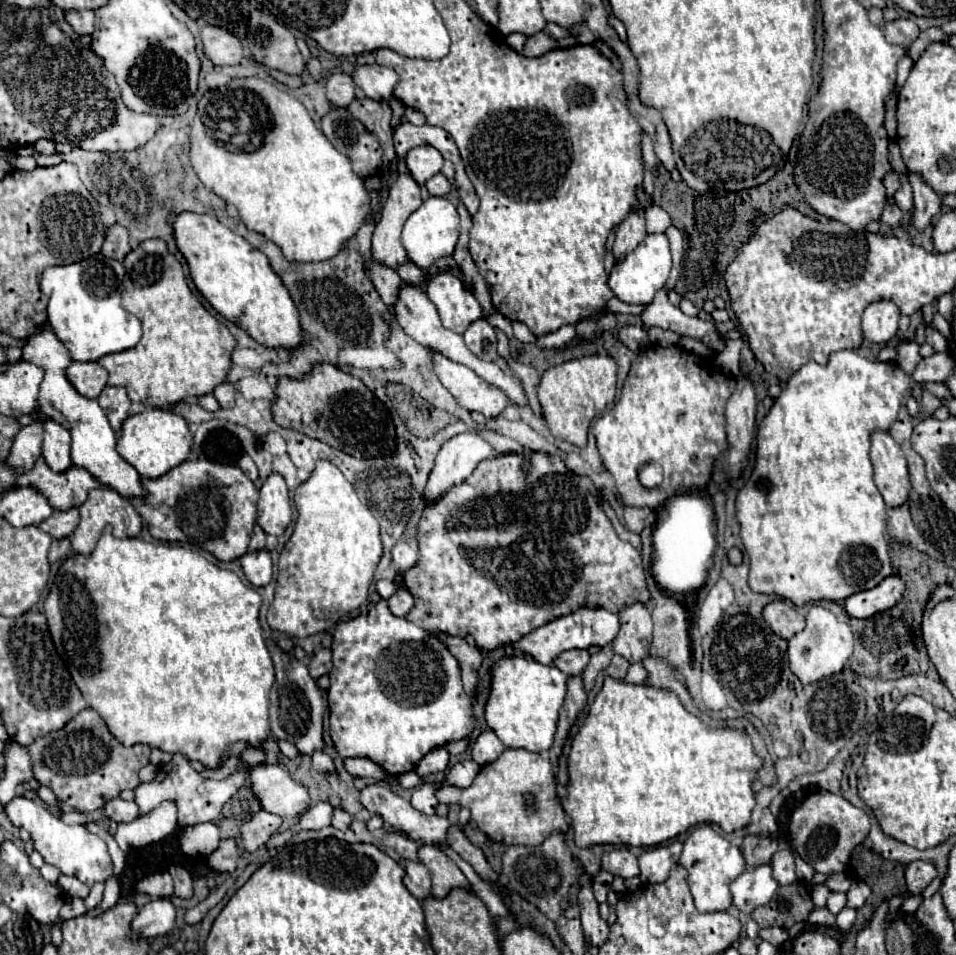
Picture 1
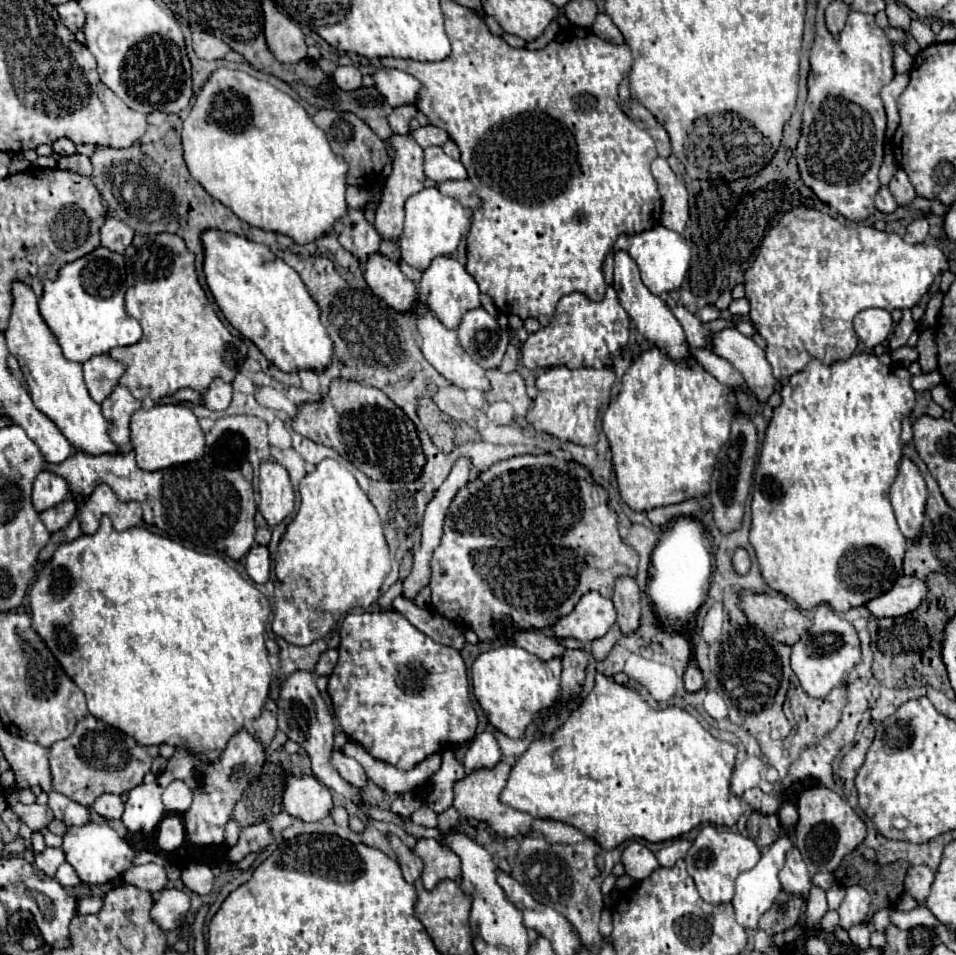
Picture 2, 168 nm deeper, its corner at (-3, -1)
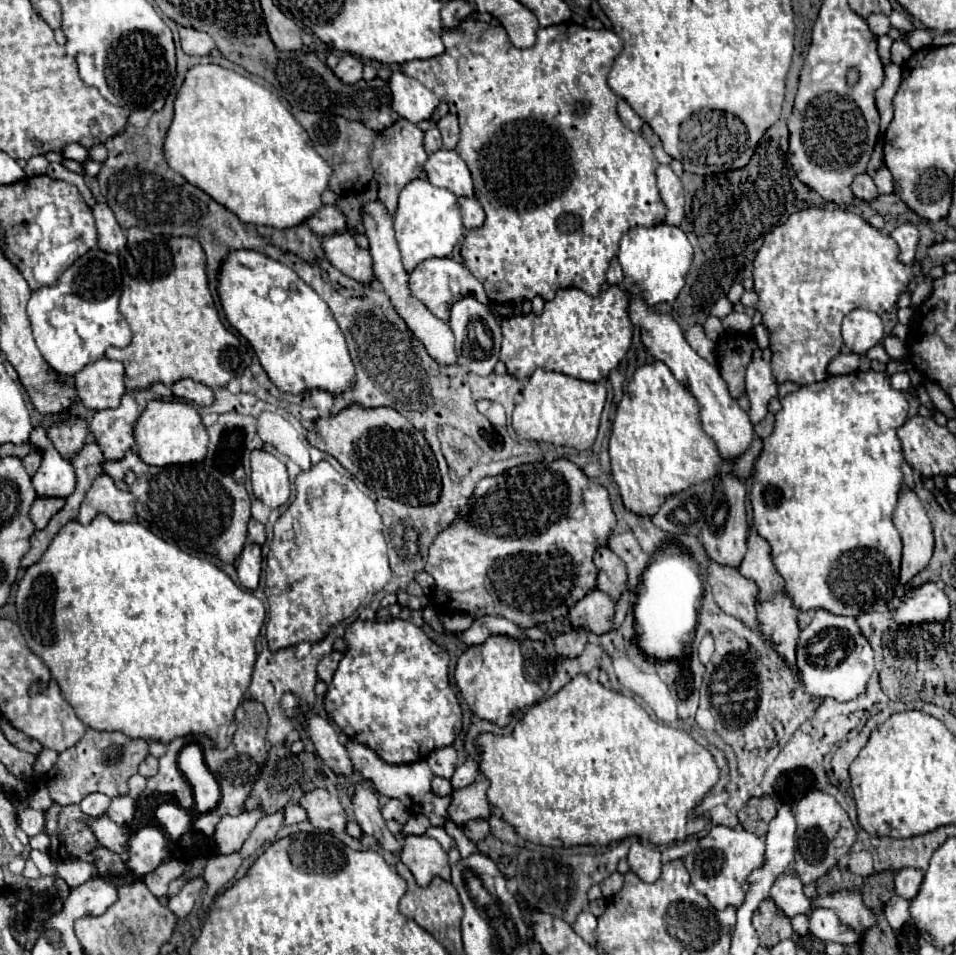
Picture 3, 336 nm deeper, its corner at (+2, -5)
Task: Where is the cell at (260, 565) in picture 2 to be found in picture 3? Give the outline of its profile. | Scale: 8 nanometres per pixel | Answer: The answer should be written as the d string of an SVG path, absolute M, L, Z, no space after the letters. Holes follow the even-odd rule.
M247 542L241 556L239 556L239 560L237 560L237 564L235 564L241 586L245 586L249 590L257 588L259 574L261 574L261 562L263 562L261 548L257 544Z

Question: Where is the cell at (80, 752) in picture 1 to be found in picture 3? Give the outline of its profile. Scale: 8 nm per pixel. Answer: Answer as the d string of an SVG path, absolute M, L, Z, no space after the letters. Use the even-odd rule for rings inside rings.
M87 730L77 746L59 754L57 764L47 772L47 790L51 798L61 804L79 804L91 792L103 792L109 798L127 794L127 780L137 774L139 764L149 754L149 744L143 738L129 738L121 732Z

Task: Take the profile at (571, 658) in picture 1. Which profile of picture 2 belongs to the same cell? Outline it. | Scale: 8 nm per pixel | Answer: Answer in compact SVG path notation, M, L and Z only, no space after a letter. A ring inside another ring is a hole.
M508 632L504 634L504 638L510 638L516 646L536 654L540 660L548 662L550 658L562 658L562 650L566 650L564 644L560 644L556 638L552 636L544 636L542 632Z

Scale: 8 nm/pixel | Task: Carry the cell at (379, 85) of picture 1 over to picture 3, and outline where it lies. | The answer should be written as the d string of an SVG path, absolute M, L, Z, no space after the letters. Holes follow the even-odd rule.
M393 72L389 86L393 94L393 110L399 116L417 124L421 120L429 120L435 114L439 98L415 78L409 78L403 72Z

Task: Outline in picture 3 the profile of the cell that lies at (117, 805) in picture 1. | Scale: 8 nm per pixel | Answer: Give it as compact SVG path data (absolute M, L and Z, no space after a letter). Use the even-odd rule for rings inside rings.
M95 792L95 794L87 794L87 796L85 796L85 798L79 802L81 810L83 810L85 814L93 816L93 818L95 818L95 816L103 816L103 814L107 812L109 804L111 804L109 796L99 794L99 792Z

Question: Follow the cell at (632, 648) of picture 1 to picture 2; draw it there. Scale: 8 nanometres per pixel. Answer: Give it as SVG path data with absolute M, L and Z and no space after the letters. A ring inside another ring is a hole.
M622 576L616 580L614 588L614 608L618 612L618 626L624 636L630 636L638 630L642 610L640 610L640 588L634 578Z

